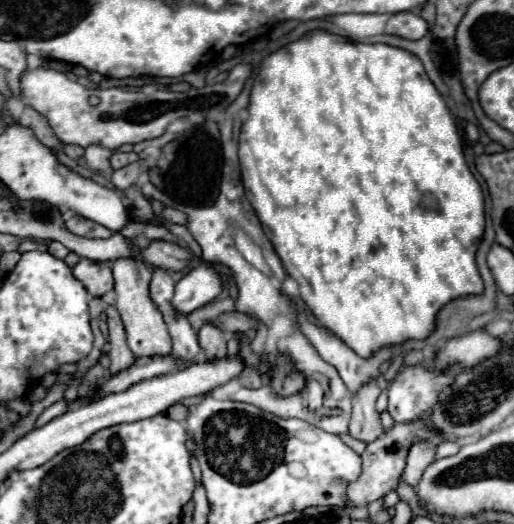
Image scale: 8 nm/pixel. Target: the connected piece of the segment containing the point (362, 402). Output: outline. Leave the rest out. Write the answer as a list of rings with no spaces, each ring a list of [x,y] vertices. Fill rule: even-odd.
[[[376,379],[366,381],[354,399],[354,409],[352,409],[352,419],[350,419],[350,435],[364,441],[364,443],[372,443],[374,439],[378,439],[384,431],[380,425],[380,415],[374,409],[376,397],[382,393],[380,385]]]

